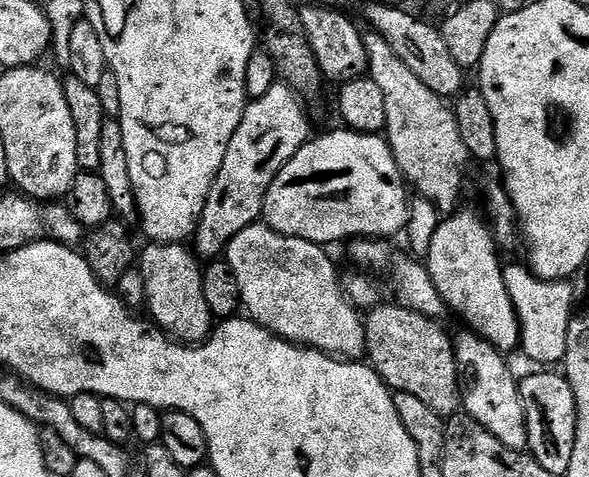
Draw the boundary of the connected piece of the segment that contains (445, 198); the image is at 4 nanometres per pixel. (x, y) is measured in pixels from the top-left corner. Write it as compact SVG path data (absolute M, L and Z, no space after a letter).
M368 30L364 32L364 45L366 46L366 58L368 59L367 75L382 89L384 101L386 101L386 126L383 135L386 137L390 150L400 167L400 173L405 181L413 189L416 188L423 199L428 200L441 214L451 214L461 207L460 187L464 184L464 175L468 172L470 157L466 150L466 142L462 142L462 134L458 134L458 122L456 113L446 105L445 97L434 94L430 86L425 86L422 78L416 75L402 63L402 58L394 54L394 46L382 38L382 34Z

